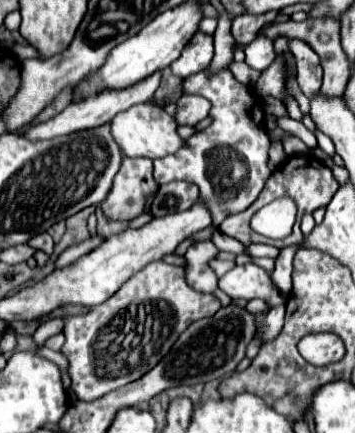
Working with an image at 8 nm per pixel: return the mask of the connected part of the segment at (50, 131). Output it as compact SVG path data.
M161 71L153 73L151 77L145 77L143 81L127 87L127 89L103 89L99 91L97 95L93 97L87 97L87 101L81 101L81 103L71 103L67 105L59 115L51 117L49 121L43 121L39 125L33 125L29 131L27 131L27 139L31 141L37 141L37 139L53 139L57 135L67 135L67 133L75 133L75 131L83 131L83 129L93 129L97 125L103 125L107 121L111 121L117 113L121 111L127 111L129 107L133 105L139 105L139 103L149 103L157 91L161 83Z

